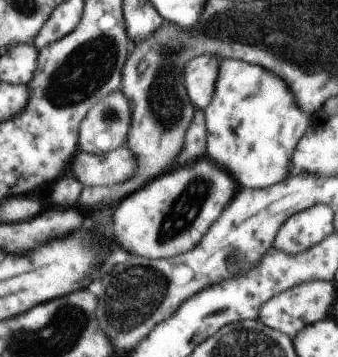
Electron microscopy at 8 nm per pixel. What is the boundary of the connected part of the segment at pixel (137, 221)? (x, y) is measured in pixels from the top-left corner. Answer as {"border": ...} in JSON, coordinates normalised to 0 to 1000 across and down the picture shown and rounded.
{"border":[[[580,445],[562,462],[497,473],[343,574],[331,602],[343,675],[402,720],[485,725],[538,714],[592,681],[692,541],[692,501],[621,445]]]}

